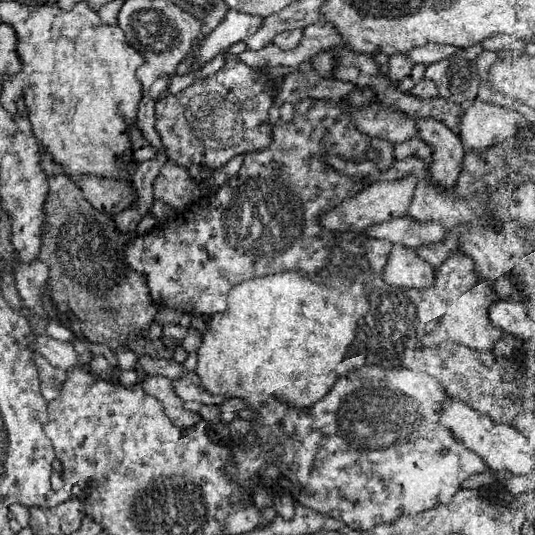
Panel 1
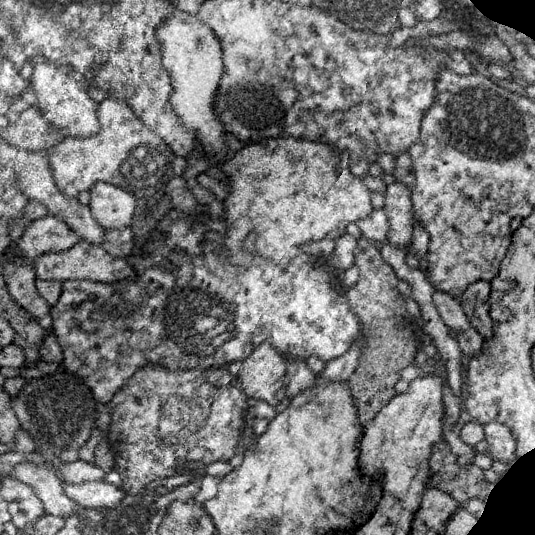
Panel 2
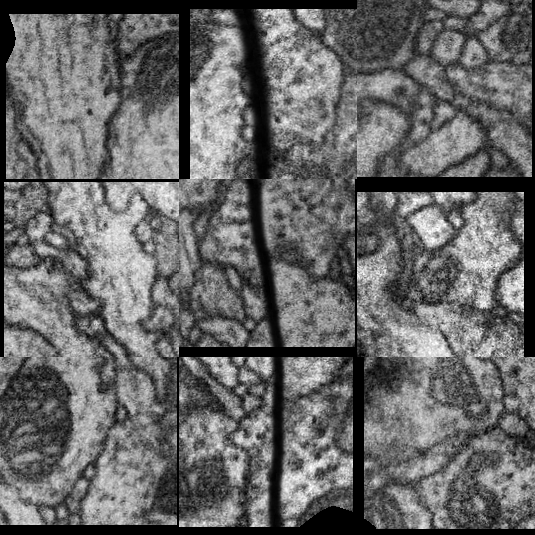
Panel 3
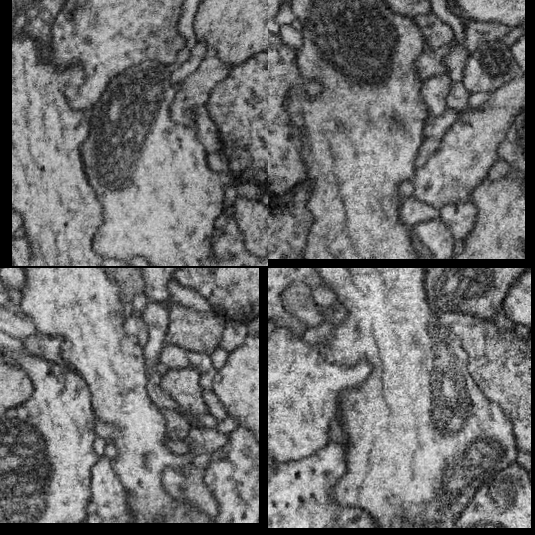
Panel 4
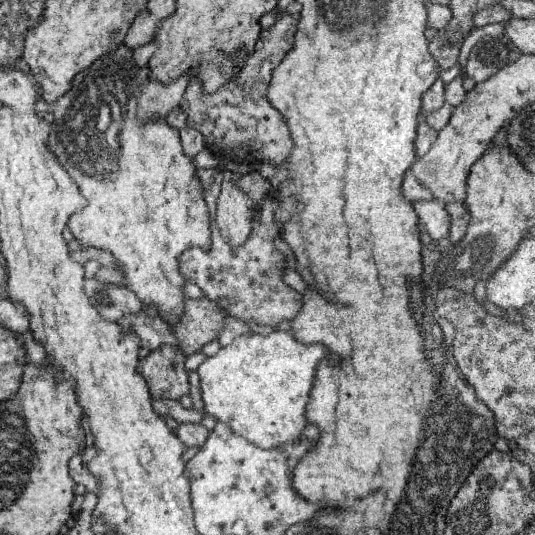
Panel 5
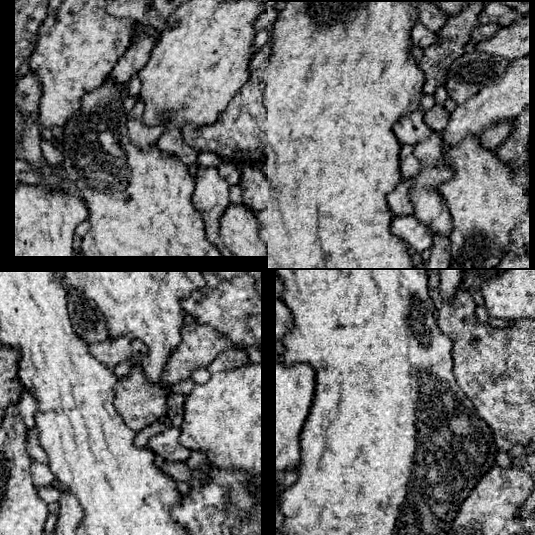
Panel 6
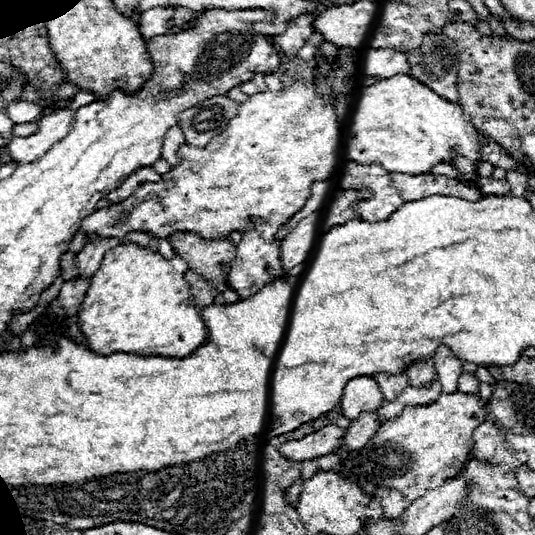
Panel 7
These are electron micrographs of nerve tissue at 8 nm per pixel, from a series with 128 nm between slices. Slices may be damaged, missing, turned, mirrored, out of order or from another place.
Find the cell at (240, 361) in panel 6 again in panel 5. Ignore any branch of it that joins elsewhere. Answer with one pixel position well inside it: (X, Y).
(234, 328)

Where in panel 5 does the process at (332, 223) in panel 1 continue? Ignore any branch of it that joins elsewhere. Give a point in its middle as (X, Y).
(444, 169)

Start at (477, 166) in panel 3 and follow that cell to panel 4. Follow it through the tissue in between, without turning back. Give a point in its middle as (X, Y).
(460, 218)

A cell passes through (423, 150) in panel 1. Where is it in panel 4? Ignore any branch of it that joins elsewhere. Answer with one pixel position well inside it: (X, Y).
(429, 146)

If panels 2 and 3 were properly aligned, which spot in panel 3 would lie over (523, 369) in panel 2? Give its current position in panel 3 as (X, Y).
(41, 318)

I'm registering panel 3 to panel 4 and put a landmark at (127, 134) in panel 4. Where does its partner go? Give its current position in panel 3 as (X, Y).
(153, 111)

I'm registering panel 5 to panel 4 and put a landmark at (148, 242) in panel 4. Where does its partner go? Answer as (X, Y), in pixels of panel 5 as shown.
(120, 214)

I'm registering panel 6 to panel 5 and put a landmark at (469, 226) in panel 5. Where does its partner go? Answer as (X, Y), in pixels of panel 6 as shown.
(452, 244)

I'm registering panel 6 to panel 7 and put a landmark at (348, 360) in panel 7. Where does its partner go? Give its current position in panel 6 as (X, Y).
(370, 228)

